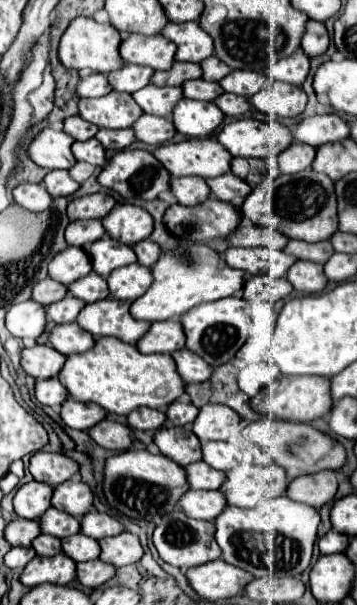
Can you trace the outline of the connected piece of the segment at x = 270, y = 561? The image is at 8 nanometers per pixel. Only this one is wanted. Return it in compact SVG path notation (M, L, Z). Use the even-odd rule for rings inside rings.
M281 495L263 501L253 509L241 509L229 505L215 519L215 527L217 527L215 539L221 547L223 561L253 573L253 577L275 575L275 577L299 579L301 573L311 563L319 527L319 511Z

